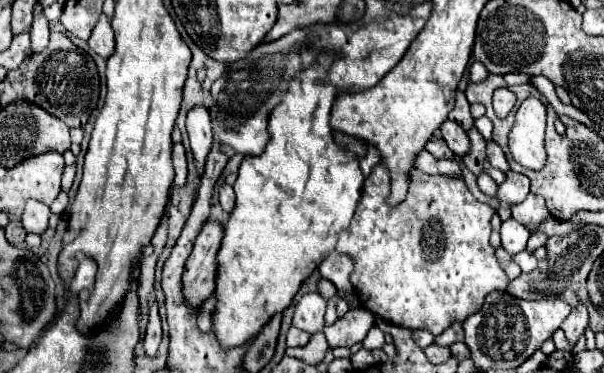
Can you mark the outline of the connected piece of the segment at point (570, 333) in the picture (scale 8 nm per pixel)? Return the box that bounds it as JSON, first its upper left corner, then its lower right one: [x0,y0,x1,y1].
[560,304,588,344]

